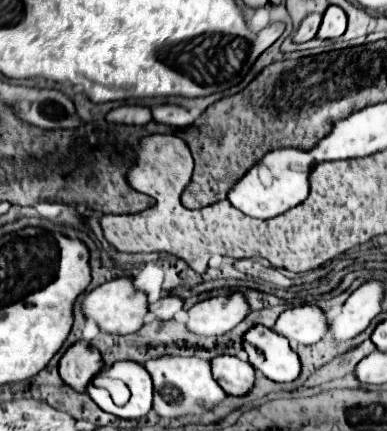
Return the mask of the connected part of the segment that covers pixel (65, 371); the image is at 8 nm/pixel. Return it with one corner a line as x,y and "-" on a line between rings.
76,342
66,350
66,354
60,360
60,376
68,386
72,386
72,390
86,392
86,386
94,380
102,366
104,364
98,350

